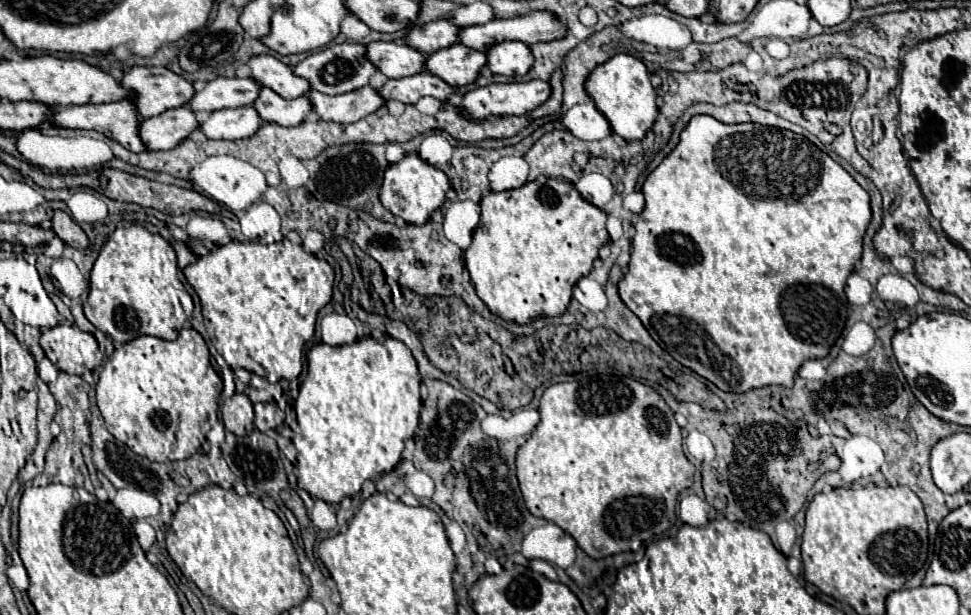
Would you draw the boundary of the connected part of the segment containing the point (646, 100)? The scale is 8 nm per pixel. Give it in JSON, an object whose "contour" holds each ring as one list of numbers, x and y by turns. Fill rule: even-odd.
{"contour":[[619,53,613,55,607,63,597,65,585,77,585,91,593,99,595,107,605,115,611,125,611,131,623,137,625,141,643,139,653,121,657,119,657,105,655,105,655,91,649,81,647,67,633,55]]}

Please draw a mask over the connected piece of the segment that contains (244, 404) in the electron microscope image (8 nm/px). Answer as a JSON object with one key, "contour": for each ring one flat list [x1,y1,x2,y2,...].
{"contour":[[235,393,227,397,221,405,221,417,225,429,235,433,237,437,249,435,253,431,253,405,245,393]]}

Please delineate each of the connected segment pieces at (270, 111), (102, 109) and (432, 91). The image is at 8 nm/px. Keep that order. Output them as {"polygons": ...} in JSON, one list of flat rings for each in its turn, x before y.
{"polygons":[[[261,87,259,97,253,103,255,111,259,113,261,119,269,123,277,123,281,127,291,127,301,123,309,113,309,99,297,97,297,99,281,99,273,89]],[[113,101,113,103,101,103,101,105,71,105,71,107,59,107,53,113,53,125,57,127,67,127,67,129,91,129,97,133,103,133,105,137,117,141,129,151,143,151,143,143,137,135,137,123,139,115,133,109,131,101]],[[415,73,401,79,389,79,377,91,383,99,397,99,405,105,413,105,425,95,431,95,435,99,447,99,453,95,453,87,431,73]]]}

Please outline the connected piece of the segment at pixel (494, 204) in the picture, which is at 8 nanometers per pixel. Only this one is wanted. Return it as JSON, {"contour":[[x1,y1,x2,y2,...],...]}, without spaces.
{"contour":[[537,177,519,189,503,193,491,191,481,199,481,223,465,251,465,265,479,299,501,319,515,323,561,315,569,305,573,285,593,269,599,247,609,241,605,219,607,213,585,201,569,181]]}

